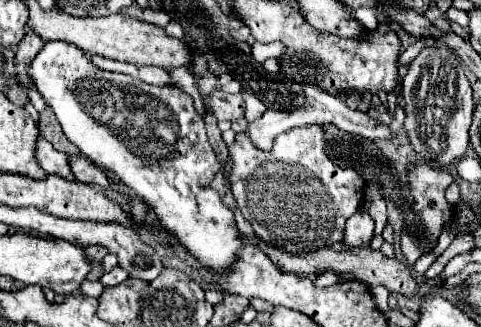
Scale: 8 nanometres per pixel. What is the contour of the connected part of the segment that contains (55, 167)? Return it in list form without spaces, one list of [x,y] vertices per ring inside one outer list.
[[[38,137],[38,145],[36,145],[36,157],[40,167],[46,173],[54,173],[60,175],[68,181],[74,181],[74,175],[70,171],[70,163],[68,163],[68,155],[56,151],[44,137]]]

